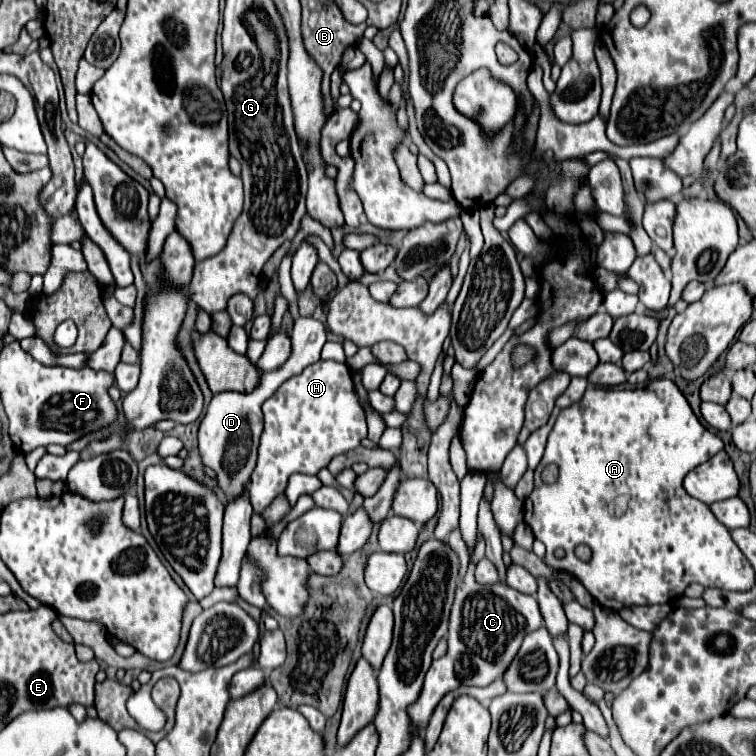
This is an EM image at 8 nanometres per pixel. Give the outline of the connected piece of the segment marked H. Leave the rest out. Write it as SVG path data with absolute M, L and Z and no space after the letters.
M320 359L308 365L302 373L284 381L278 391L264 401L262 413L264 431L260 435L258 463L250 479L250 503L256 513L286 489L290 475L316 475L336 455L360 447L362 439L366 439L364 409L346 363Z

